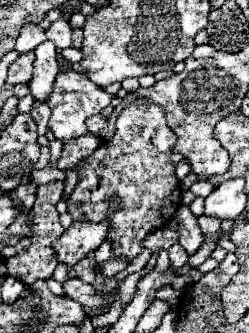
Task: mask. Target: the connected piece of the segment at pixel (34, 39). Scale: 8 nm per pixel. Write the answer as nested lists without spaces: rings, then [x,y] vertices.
[[[26,23],[16,39],[16,51],[18,53],[28,53],[28,51],[34,51],[42,41],[46,39],[44,35],[44,29],[34,25],[34,23]]]

